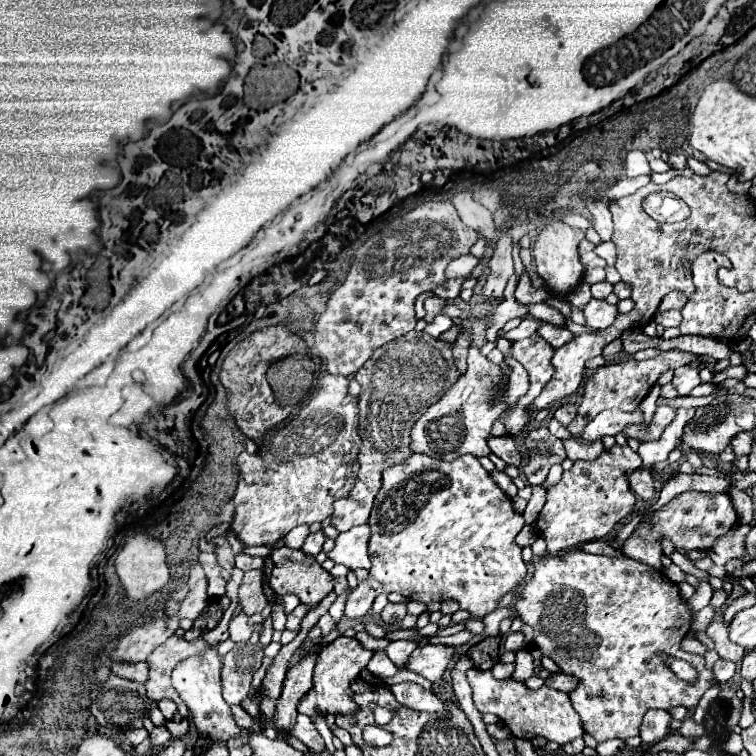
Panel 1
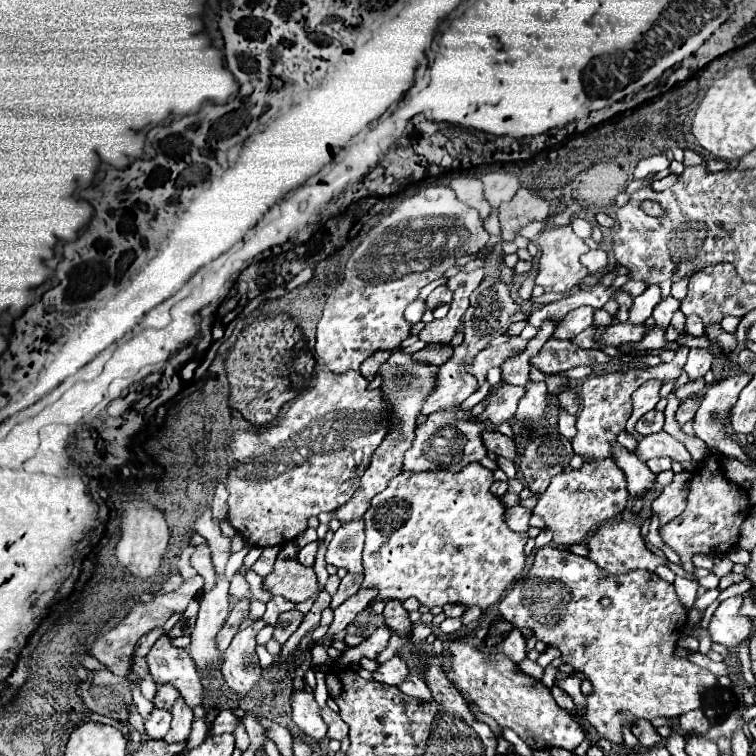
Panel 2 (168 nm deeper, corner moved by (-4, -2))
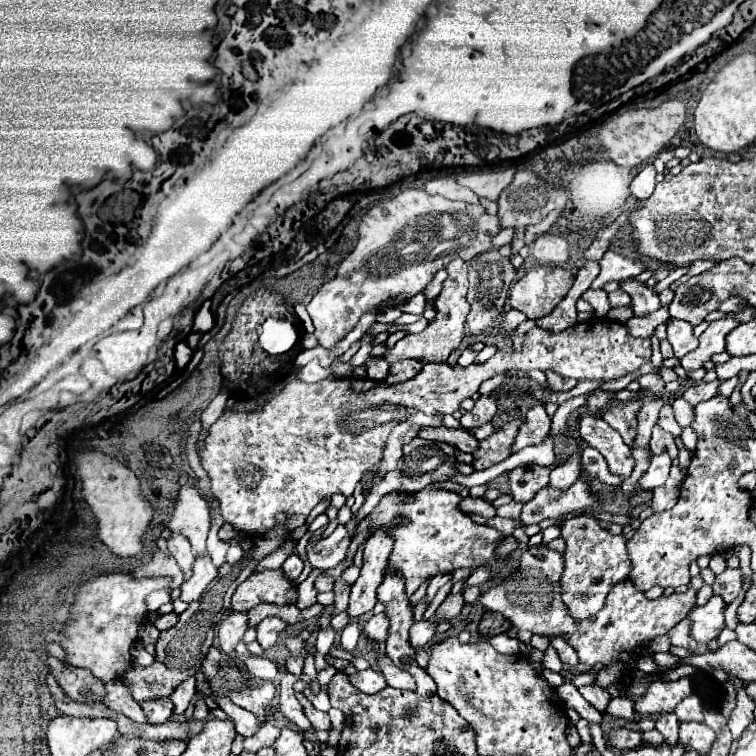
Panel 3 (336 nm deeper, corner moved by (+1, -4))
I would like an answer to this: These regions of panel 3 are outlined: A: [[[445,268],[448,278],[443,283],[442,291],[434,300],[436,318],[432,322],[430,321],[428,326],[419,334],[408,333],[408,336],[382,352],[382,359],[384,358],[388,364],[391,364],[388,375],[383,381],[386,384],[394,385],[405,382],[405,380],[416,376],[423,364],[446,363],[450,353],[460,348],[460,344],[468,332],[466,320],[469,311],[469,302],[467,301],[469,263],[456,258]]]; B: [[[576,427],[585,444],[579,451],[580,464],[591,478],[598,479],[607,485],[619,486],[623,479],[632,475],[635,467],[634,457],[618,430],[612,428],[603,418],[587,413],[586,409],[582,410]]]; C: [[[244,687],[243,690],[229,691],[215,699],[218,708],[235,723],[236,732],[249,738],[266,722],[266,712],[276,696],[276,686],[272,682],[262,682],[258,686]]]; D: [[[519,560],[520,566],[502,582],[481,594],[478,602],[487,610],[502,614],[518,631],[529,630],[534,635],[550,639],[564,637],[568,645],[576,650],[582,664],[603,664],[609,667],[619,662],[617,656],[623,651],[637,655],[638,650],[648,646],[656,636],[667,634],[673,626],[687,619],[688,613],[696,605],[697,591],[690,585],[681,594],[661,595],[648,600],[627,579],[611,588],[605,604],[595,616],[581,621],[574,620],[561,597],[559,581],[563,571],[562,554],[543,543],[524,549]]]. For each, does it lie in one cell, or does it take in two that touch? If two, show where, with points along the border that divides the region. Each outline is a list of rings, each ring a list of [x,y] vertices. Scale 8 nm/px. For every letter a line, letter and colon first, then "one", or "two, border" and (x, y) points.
A: two, border (423, 363), (417, 359), (404, 358), (391, 364)
B: two, border (585, 445), (593, 447), (605, 459), (608, 469), (623, 478)
C: two, border (224, 695), (237, 705), (250, 711), (260, 723)
D: one

